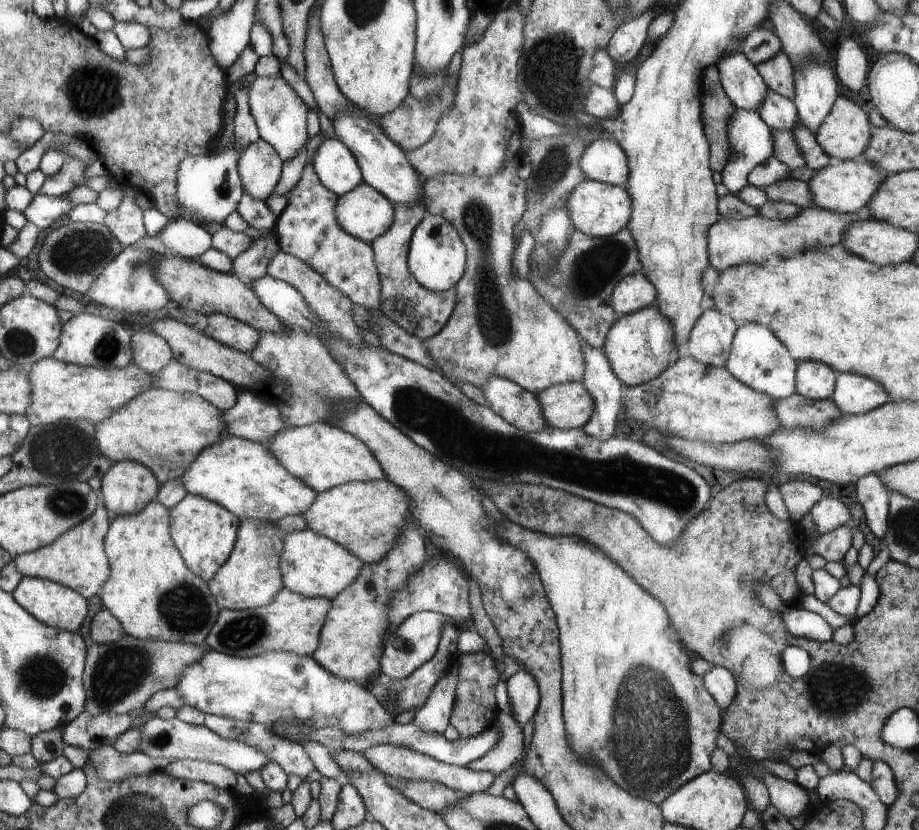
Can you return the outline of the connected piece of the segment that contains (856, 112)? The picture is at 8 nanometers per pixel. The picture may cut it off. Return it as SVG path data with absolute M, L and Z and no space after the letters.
M840 95L815 137L828 156L849 161L862 157L873 132L870 115L858 104Z

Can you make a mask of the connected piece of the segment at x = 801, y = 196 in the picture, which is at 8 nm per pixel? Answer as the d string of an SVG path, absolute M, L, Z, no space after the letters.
M789 177L786 180L780 180L780 182L772 184L772 186L760 188L760 190L772 202L785 202L786 204L793 204L803 209L813 206L814 198L812 198L810 186L808 186L807 182L797 178Z

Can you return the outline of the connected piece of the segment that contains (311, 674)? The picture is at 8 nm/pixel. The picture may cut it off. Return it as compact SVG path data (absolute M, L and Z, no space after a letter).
M211 648L202 661L184 670L175 688L184 705L206 715L244 722L267 725L292 718L315 729L340 728L346 734L382 730L395 724L395 718L360 682L330 674L314 657L294 652L264 652L252 658L240 658Z

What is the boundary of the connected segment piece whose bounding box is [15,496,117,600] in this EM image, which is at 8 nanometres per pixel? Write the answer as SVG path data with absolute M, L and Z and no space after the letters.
M102 496L99 509L87 521L72 528L54 544L15 557L20 572L23 572L25 577L38 576L64 583L80 591L80 594L88 600L96 594L100 595L112 574L111 558L107 551L107 536L116 516L108 510L105 498Z

